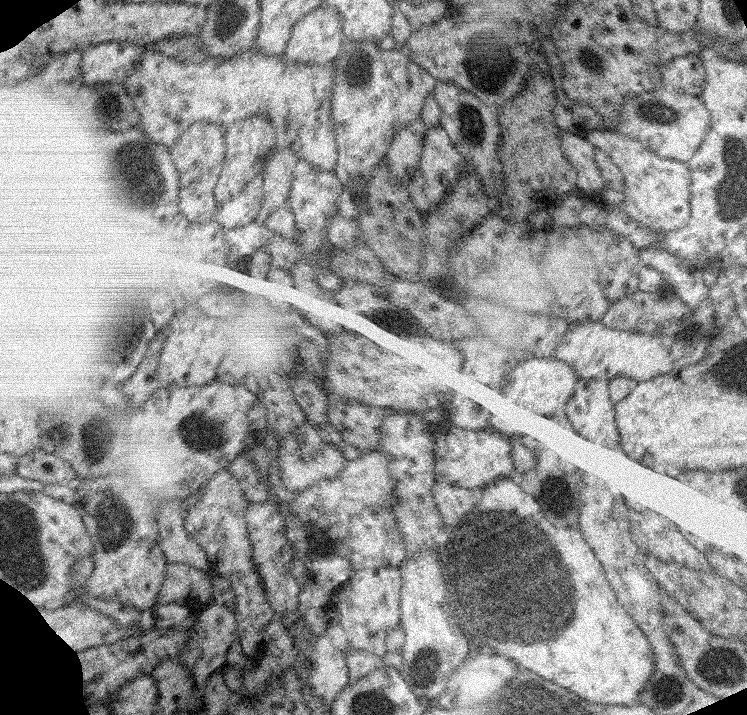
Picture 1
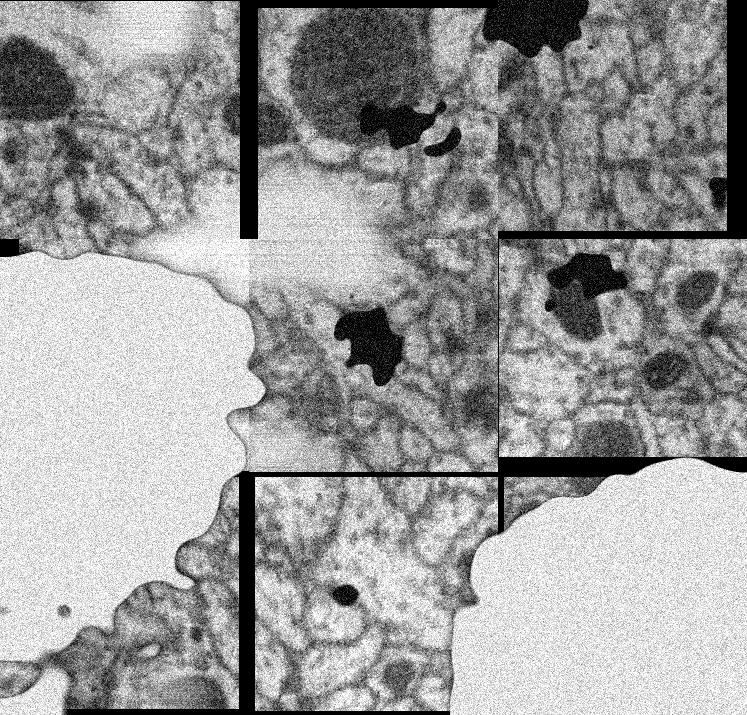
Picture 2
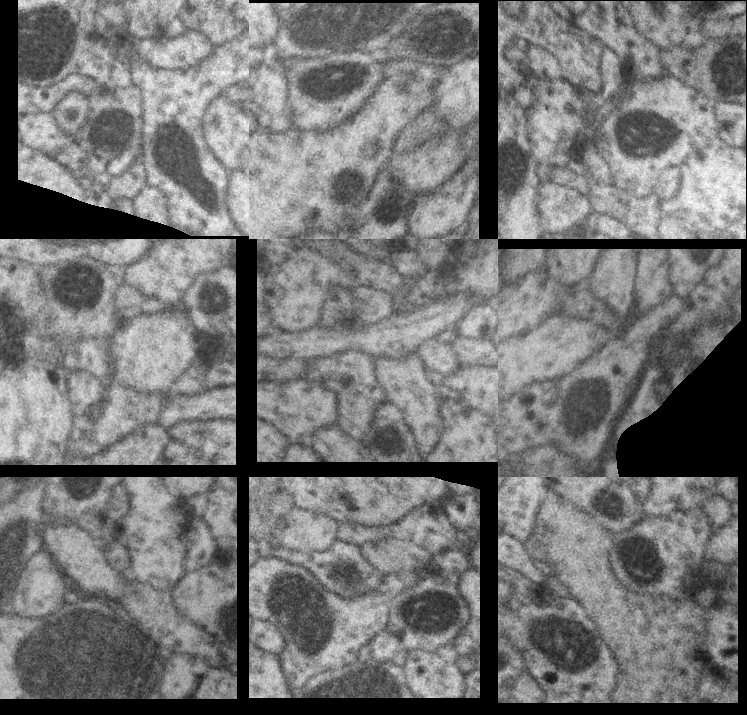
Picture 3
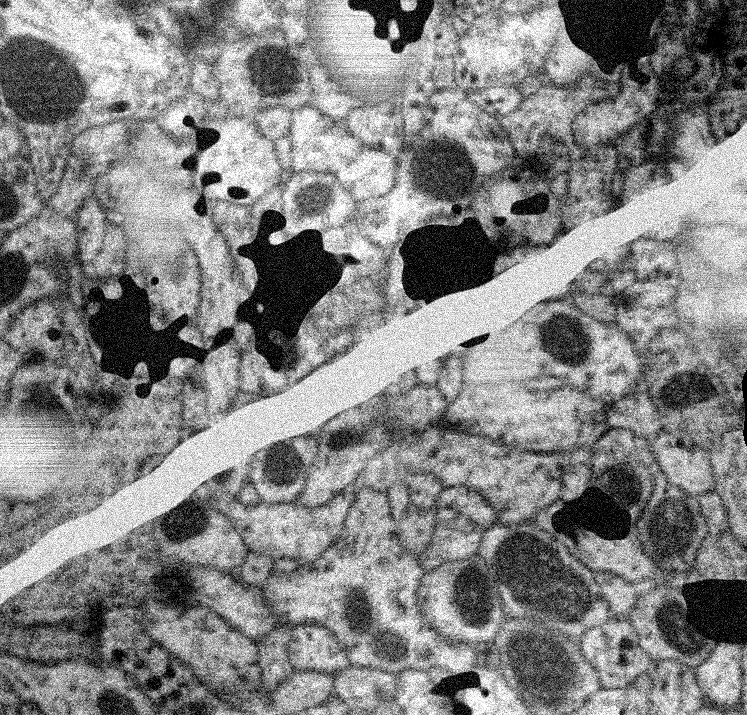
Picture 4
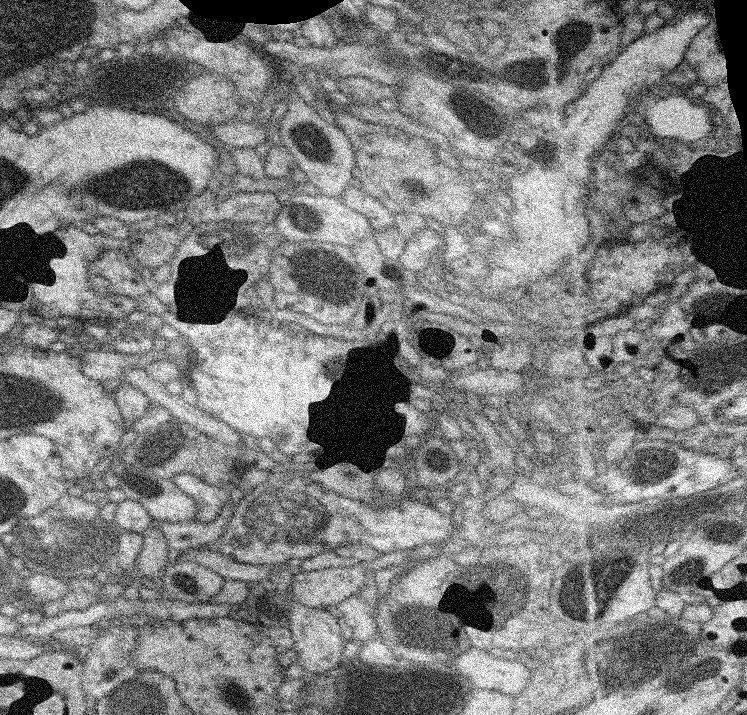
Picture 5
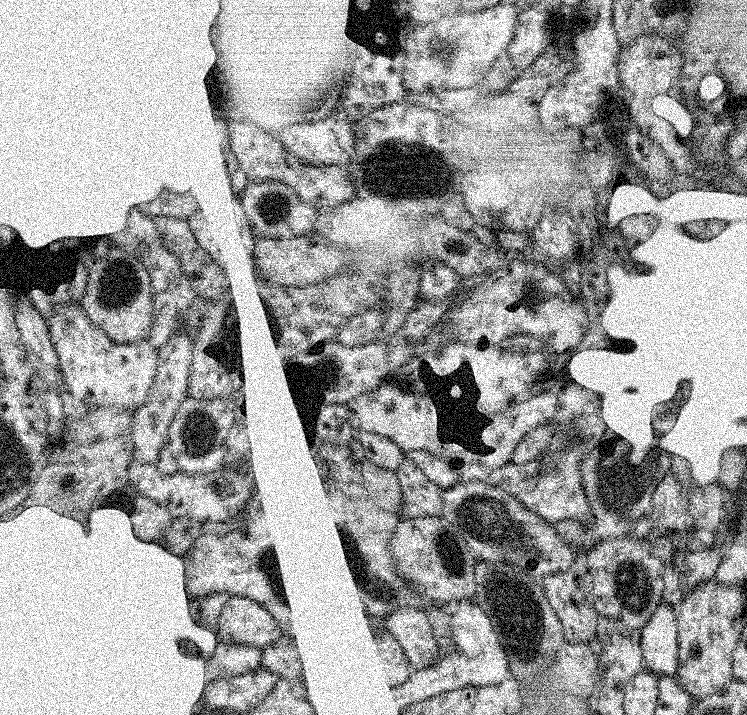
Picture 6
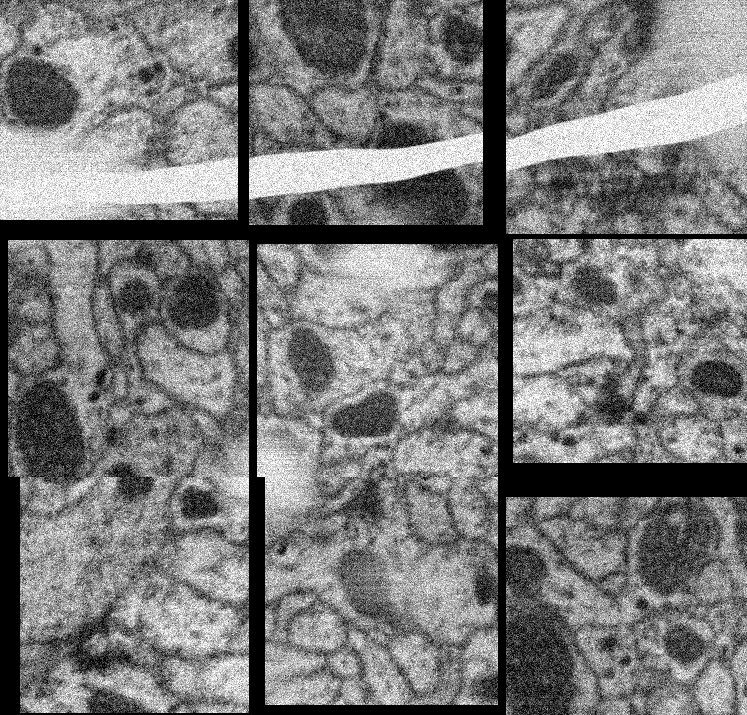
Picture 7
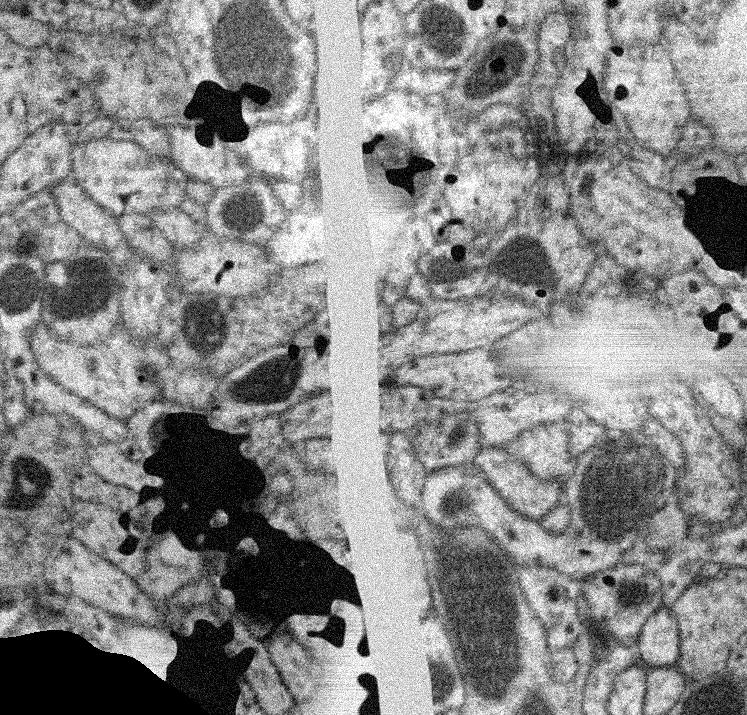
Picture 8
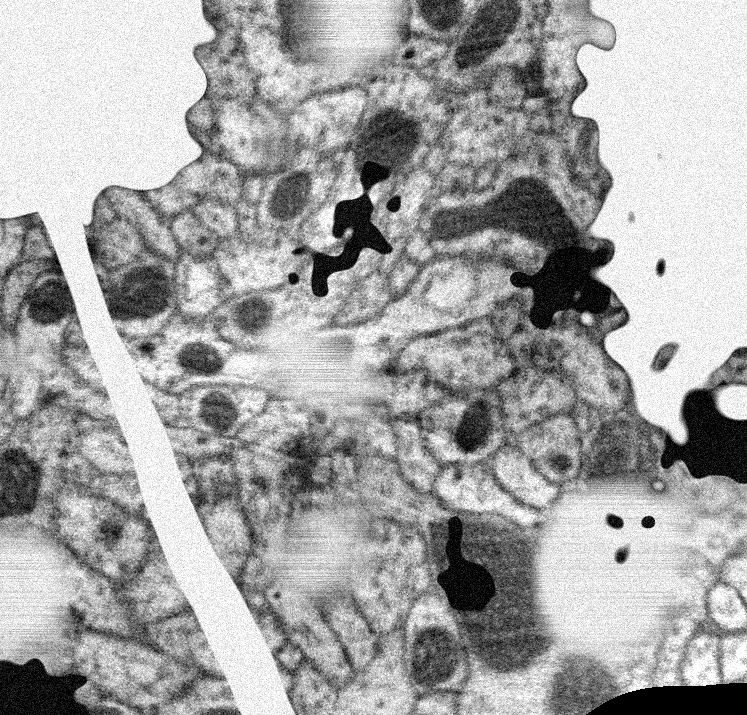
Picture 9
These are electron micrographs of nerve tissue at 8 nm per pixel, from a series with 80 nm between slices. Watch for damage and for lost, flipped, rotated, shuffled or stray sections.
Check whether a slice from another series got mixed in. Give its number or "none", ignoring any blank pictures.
5

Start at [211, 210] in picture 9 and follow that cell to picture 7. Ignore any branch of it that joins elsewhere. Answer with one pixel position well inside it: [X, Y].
[279, 255]

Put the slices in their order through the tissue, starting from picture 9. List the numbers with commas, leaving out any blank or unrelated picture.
9, 8, 7, 6, 4, 3, 2, 1

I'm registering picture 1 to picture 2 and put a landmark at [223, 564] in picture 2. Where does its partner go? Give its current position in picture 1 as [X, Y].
[405, 21]

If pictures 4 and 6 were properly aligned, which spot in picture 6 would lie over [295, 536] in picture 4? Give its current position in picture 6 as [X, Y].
[212, 505]

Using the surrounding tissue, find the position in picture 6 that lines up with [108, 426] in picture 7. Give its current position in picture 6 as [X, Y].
[50, 436]

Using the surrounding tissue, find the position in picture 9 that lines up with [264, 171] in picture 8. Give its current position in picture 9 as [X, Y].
[312, 151]

